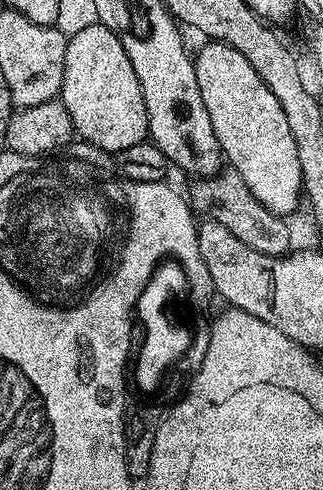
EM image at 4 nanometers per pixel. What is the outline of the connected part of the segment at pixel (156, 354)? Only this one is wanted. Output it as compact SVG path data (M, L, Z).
M173 258L160 261L150 275L149 282L146 283L145 290L141 292L136 308L136 319L144 328L141 346L137 348L131 375L136 386L143 392L155 391L163 380L163 374L177 361L179 361L191 346L190 332L177 326L173 314L173 306L188 291L190 283L188 275L179 262Z

